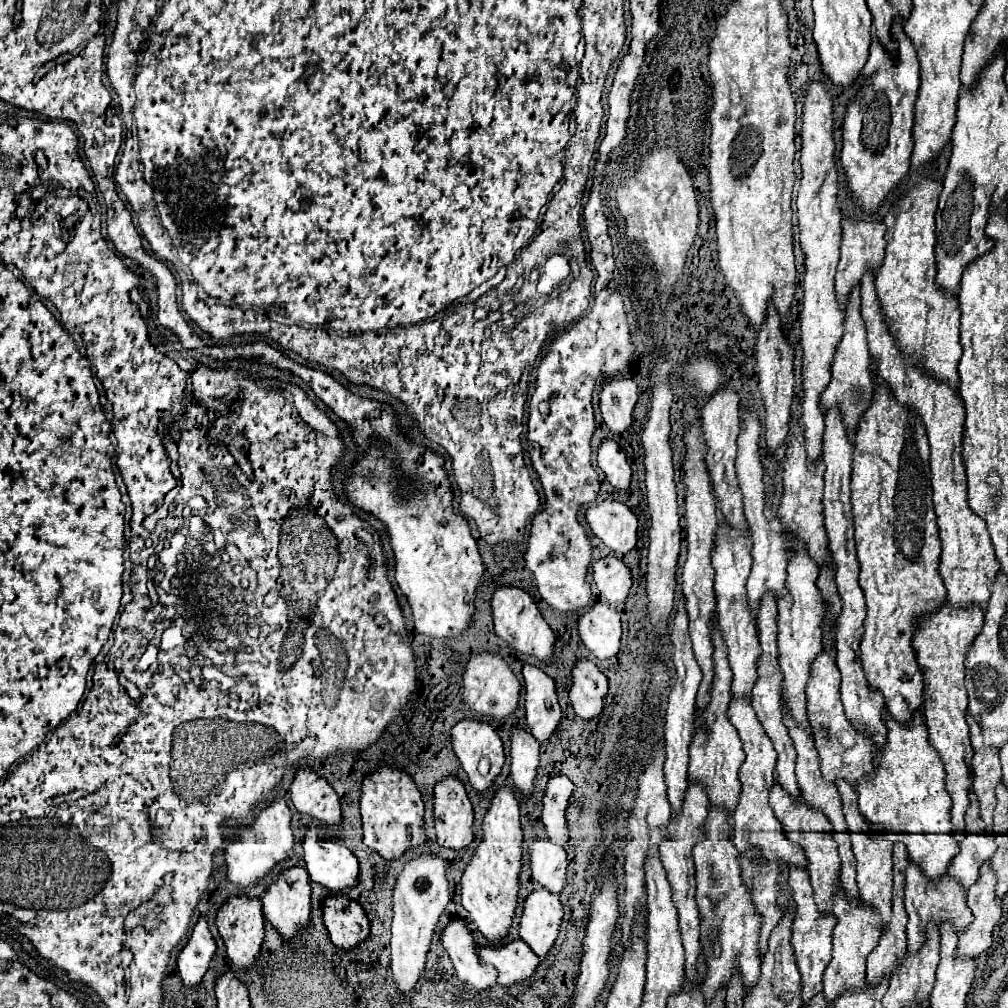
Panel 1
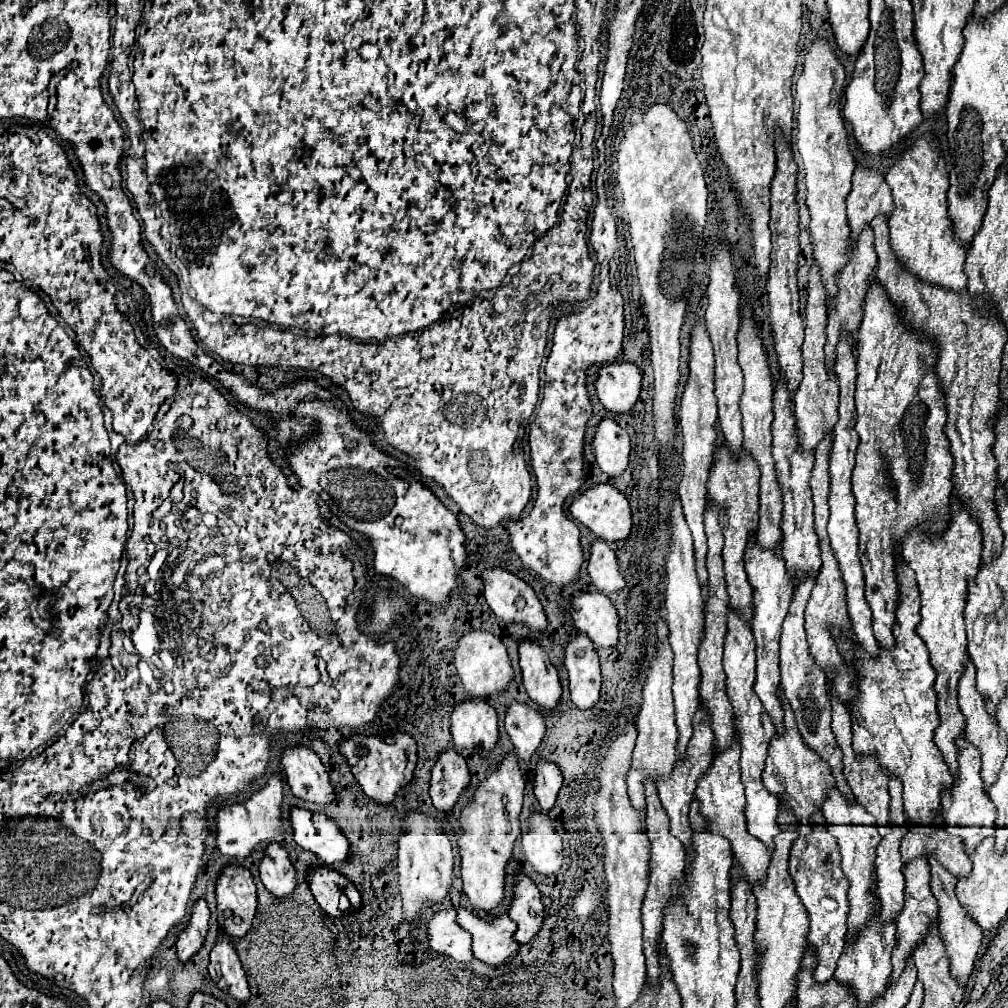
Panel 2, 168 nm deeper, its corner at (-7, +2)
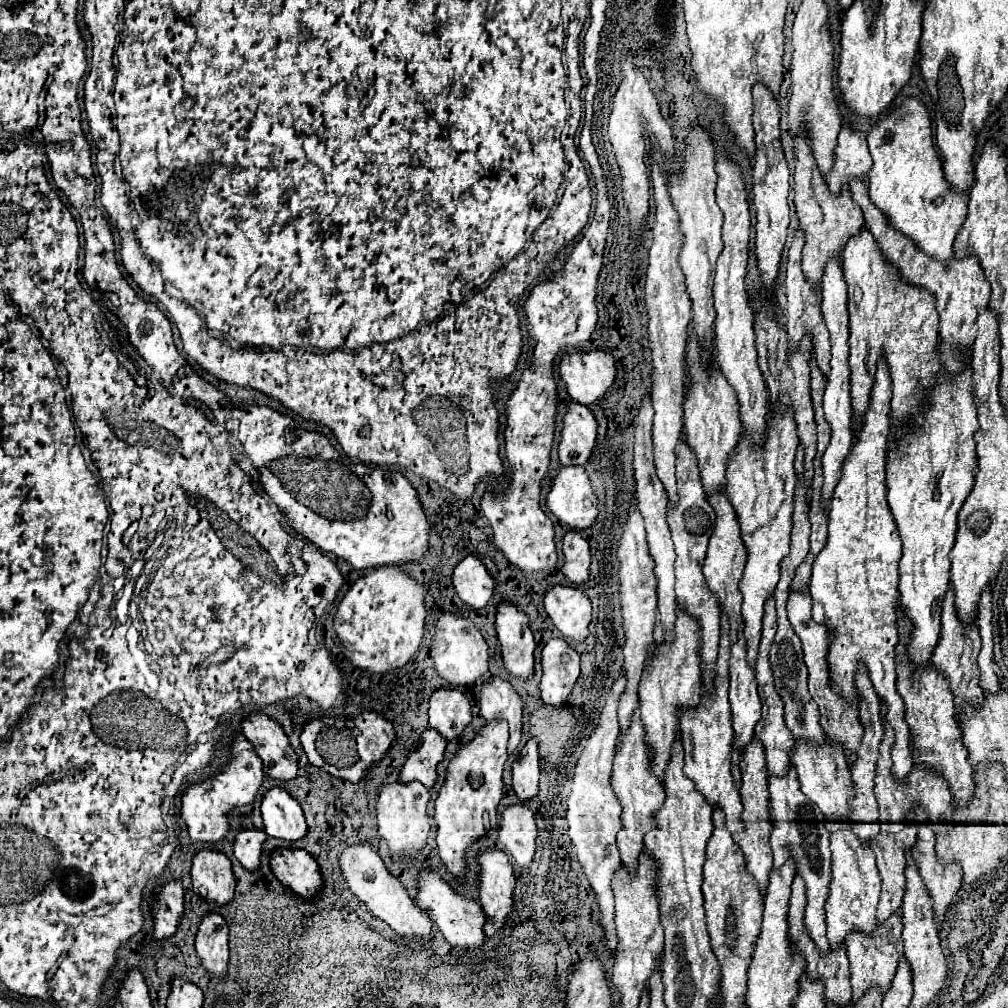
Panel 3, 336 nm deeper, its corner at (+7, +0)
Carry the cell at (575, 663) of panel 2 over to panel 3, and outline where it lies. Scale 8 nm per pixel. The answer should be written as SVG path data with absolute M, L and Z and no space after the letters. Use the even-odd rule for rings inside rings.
M549 639L543 647L541 699L547 705L563 705L581 675L579 653L563 639Z

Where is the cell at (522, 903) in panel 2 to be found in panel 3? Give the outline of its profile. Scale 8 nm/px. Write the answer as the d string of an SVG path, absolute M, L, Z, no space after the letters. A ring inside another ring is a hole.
M487 851L479 855L481 863L481 907L489 915L485 935L493 937L509 917L513 909L515 875L509 857L503 851Z

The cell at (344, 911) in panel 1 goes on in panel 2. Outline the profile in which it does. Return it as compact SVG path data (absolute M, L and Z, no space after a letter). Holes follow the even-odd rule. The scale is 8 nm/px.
M313 867L307 873L307 885L309 885L315 901L331 917L341 917L343 913L353 913L357 907L361 907L361 895L355 889L355 885L349 883L341 873L333 871L333 869ZM343 895L349 901L347 909L341 909L341 905L339 905L339 899Z

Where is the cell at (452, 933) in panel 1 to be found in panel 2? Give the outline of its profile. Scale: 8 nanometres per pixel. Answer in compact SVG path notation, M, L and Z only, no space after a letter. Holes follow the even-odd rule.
M441 909L433 913L427 923L429 947L437 953L453 957L459 963L469 963L473 959L471 935L459 927L455 917L455 909Z

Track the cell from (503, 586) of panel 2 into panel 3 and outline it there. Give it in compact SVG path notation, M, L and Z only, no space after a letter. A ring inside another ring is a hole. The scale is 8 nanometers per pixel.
M469 555L453 571L453 585L457 595L471 607L483 609L495 591L495 577L485 569L485 565Z

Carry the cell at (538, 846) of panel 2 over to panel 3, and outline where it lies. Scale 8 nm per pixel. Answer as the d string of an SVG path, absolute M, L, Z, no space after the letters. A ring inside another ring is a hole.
M509 805L501 813L499 843L521 867L529 867L535 857L537 825L535 815L527 805Z

